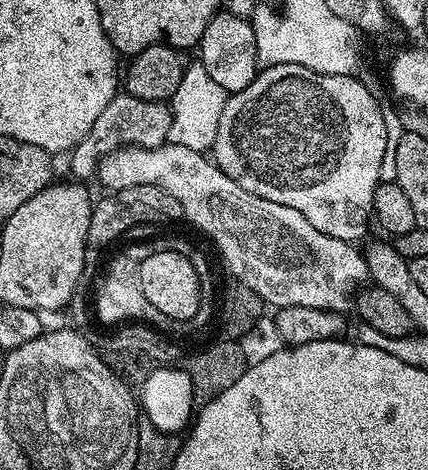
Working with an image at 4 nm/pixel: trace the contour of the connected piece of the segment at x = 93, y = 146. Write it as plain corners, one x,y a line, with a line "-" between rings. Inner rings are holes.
125,91
115,93
112,103
108,103
108,107
104,107
104,111
100,111
99,117
96,118
96,123
92,123
92,127
88,131
88,135
84,135
82,142
74,146
70,157
70,169
75,173
75,178
86,179
82,177
95,176
99,161
106,157
112,151
121,149
127,145
139,145
145,149
155,149
161,145
167,144
169,135
169,127
172,125
171,106
166,103
151,103
149,101
141,101
136,99
136,95

